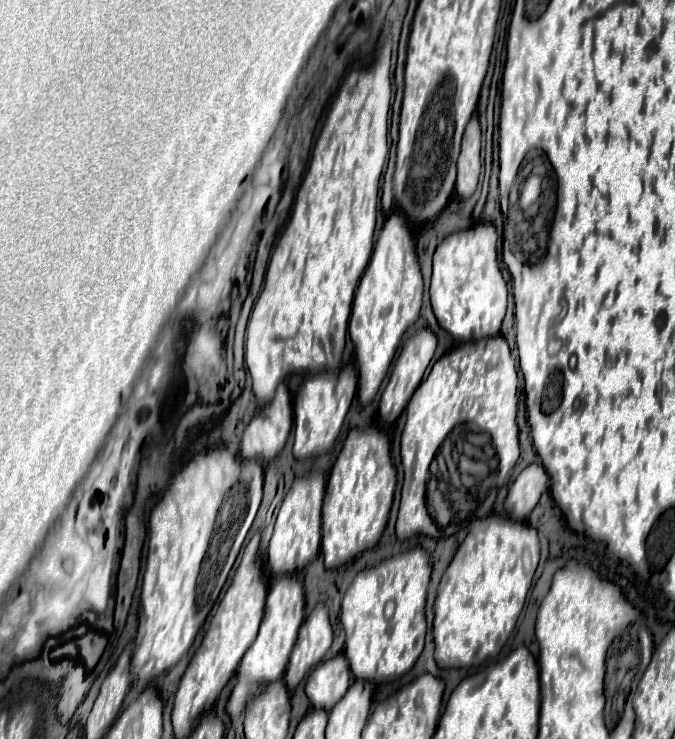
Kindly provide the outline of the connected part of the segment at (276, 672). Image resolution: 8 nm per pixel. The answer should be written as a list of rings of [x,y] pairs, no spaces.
[[[281,576],[281,580],[273,580],[269,584],[265,614],[261,620],[259,634],[257,634],[255,642],[247,648],[247,652],[239,664],[239,682],[233,688],[233,694],[227,704],[227,712],[235,720],[241,720],[241,712],[243,712],[247,700],[251,698],[251,692],[255,692],[259,684],[269,684],[285,672],[291,648],[297,638],[297,630],[303,622],[303,616],[305,616],[305,596],[303,596],[303,584],[301,584],[299,576]]]

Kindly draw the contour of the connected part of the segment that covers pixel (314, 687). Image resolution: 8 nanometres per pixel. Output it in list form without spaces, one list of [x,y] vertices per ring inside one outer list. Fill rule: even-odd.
[[[343,654],[321,662],[307,678],[305,692],[315,708],[331,710],[351,684],[349,664]]]

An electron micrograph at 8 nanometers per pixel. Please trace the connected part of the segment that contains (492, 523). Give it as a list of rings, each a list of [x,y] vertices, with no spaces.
[[[494,513],[481,518],[481,520],[473,520],[469,534],[459,544],[449,568],[445,570],[445,574],[441,578],[437,598],[433,604],[435,660],[441,668],[473,666],[489,656],[495,656],[503,648],[503,644],[507,642],[507,638],[519,618],[519,612],[525,604],[537,564],[539,564],[537,530],[529,530],[529,526],[523,522],[509,520],[505,516],[497,516]]]

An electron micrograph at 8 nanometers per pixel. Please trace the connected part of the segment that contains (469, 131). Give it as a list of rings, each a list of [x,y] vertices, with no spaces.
[[[473,116],[465,128],[465,136],[461,140],[461,154],[457,160],[457,182],[455,192],[459,198],[469,198],[479,182],[481,170],[481,128],[477,116]]]

